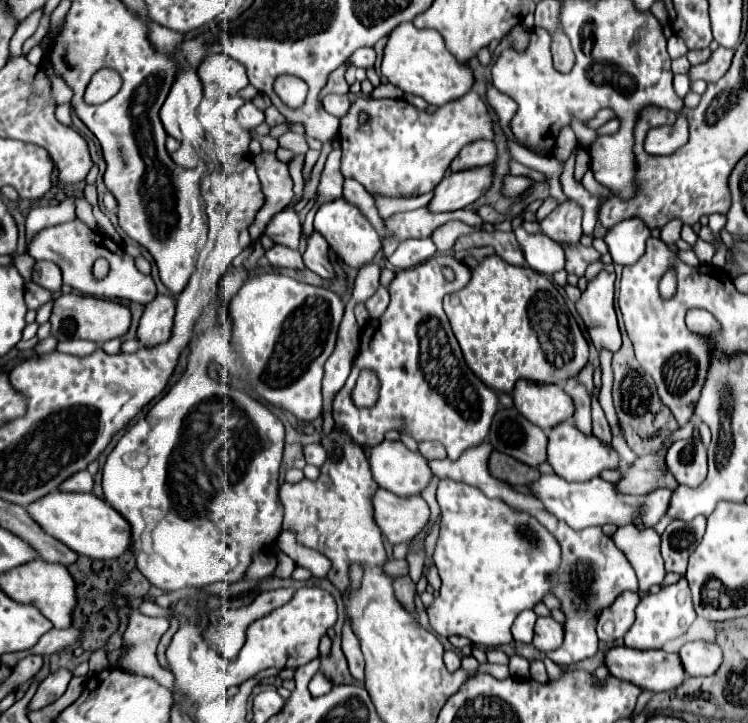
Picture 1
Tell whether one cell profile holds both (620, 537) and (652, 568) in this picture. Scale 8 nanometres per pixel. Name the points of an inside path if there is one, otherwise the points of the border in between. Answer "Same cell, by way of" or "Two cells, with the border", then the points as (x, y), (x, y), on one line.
Same cell, by way of (641, 548)

